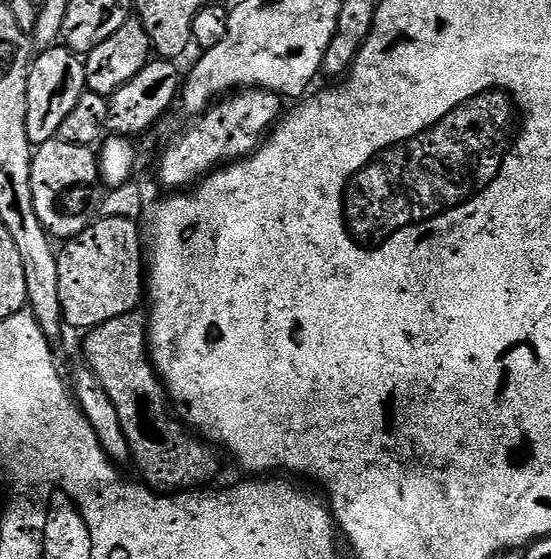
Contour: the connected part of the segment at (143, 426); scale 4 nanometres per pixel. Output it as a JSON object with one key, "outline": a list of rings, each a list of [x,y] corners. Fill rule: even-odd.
{"outline":[[[140,312],[123,314],[95,330],[87,331],[83,338],[85,363],[91,367],[102,388],[106,390],[110,402],[114,404],[122,432],[129,444],[133,465],[136,464],[143,473],[140,475],[141,479],[158,492],[184,492],[189,488],[200,488],[208,484],[220,470],[221,451],[213,443],[201,440],[187,425],[178,421],[170,405],[167,389],[156,373],[156,367],[152,365],[148,345],[148,318],[140,315]]]}

